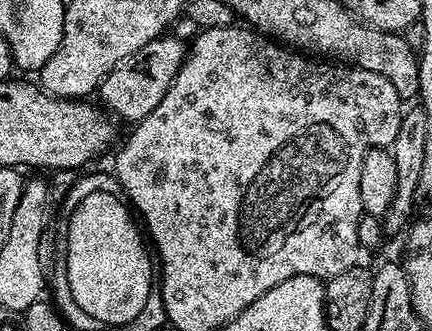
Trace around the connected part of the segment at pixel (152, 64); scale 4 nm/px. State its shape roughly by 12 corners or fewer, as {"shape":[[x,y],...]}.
{"shape":[[183,40],[143,43],[97,89],[130,125],[164,101],[187,58]]}

